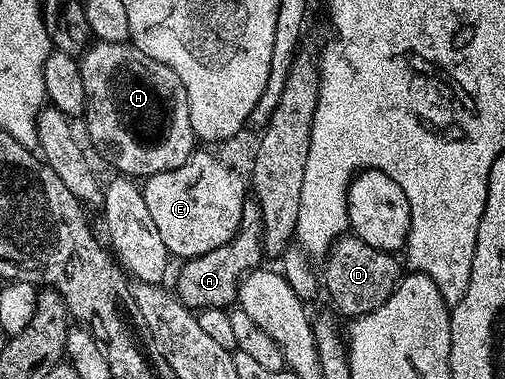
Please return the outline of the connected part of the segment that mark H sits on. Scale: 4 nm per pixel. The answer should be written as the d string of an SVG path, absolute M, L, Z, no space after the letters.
M92 41L78 59L81 84L85 88L85 119L87 138L116 166L120 175L136 180L145 180L157 172L169 172L181 168L197 149L193 124L189 124L189 100L181 76L173 72L161 60L145 56L130 41Z

